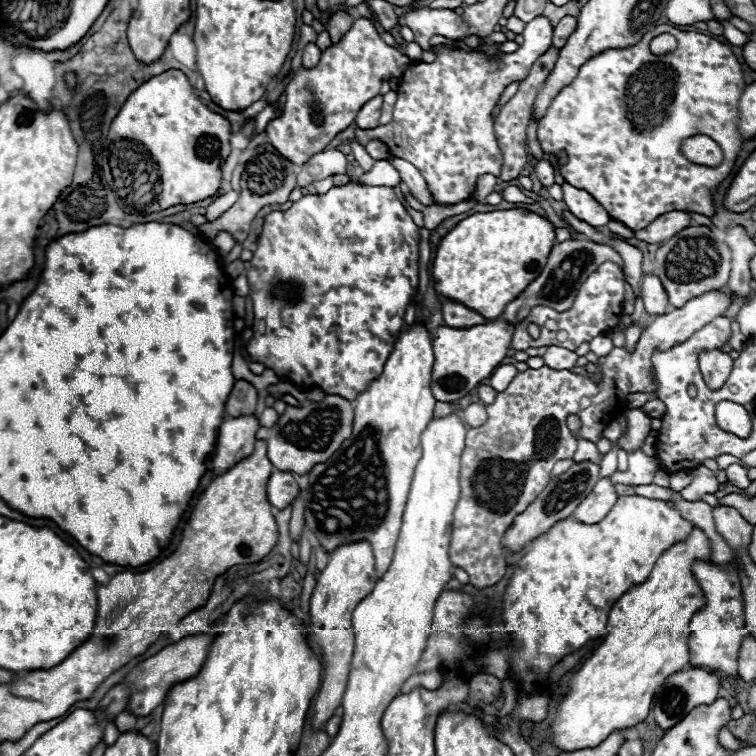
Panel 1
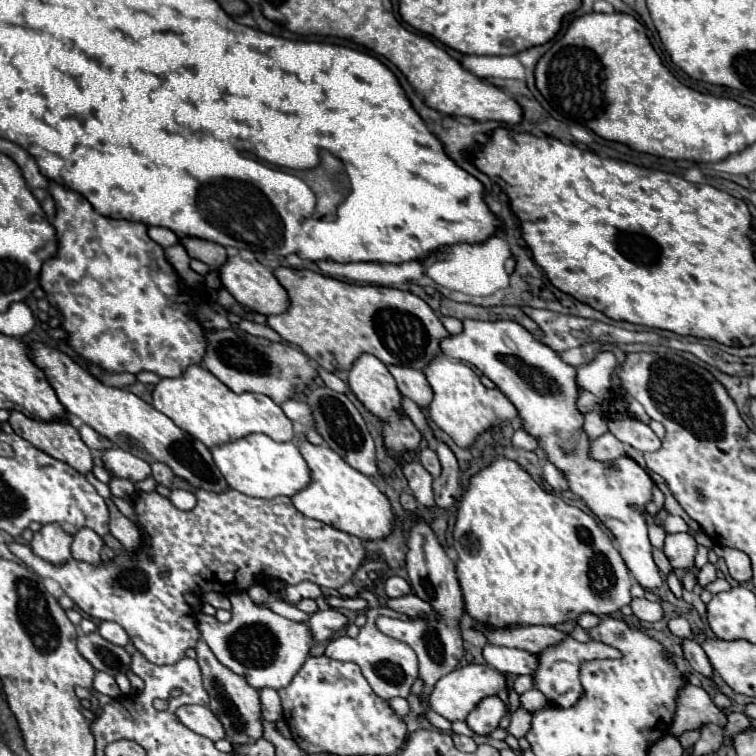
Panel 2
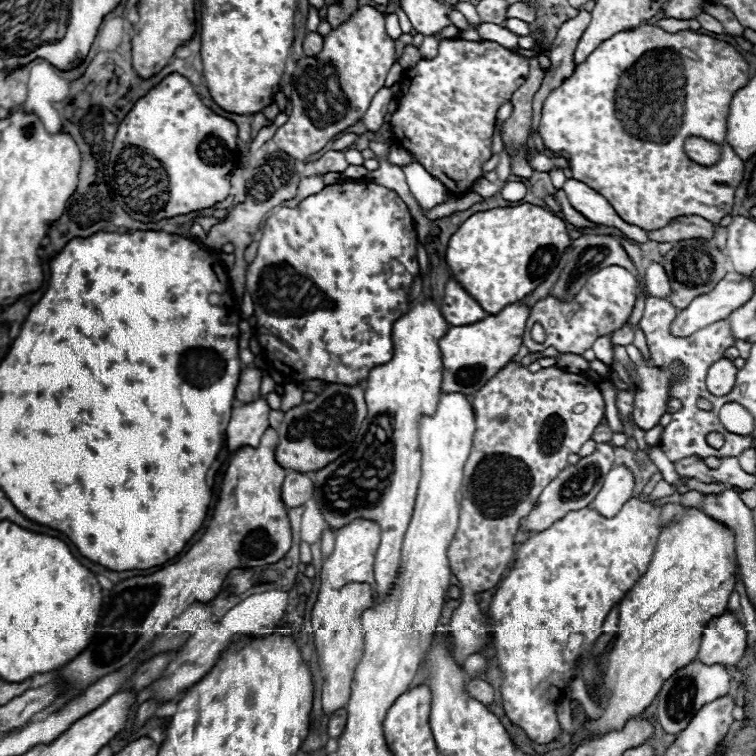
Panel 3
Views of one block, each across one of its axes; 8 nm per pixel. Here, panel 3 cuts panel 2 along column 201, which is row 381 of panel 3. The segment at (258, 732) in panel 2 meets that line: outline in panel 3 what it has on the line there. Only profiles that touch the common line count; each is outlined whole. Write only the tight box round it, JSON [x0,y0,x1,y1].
[626,344,682,432]

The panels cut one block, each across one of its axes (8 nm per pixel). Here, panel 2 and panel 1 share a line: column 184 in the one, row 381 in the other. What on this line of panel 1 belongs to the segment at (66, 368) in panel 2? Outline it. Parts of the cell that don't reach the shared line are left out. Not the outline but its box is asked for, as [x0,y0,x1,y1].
[432,320,514,402]

